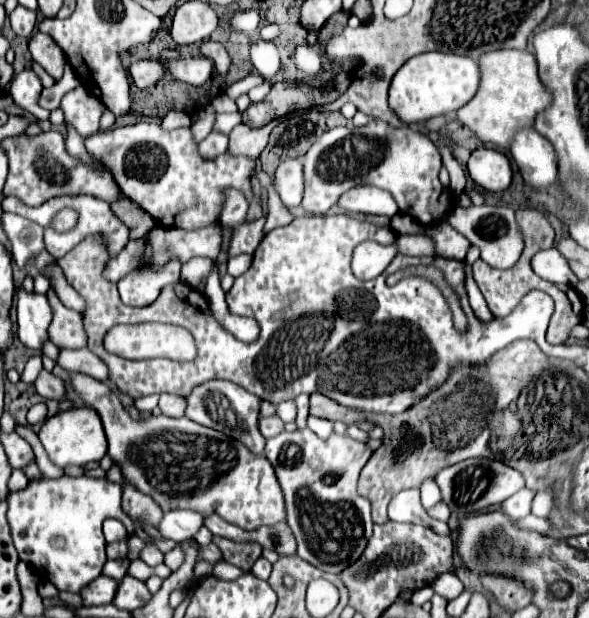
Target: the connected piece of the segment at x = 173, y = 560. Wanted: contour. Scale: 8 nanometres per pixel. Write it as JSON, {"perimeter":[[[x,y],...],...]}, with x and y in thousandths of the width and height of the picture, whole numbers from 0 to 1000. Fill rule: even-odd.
{"perimeter":[[[299,882],[292,892],[282,895],[282,901],[278,901],[278,914],[282,914],[289,924],[299,924],[309,911],[312,911],[312,892],[309,892],[306,882]]]}

